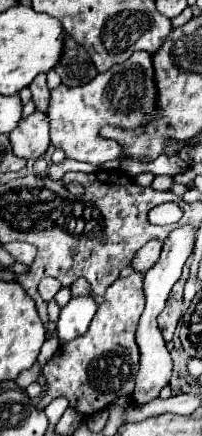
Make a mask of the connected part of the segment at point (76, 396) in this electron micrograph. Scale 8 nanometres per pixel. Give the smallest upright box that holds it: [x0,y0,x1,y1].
[37,273,143,417]

